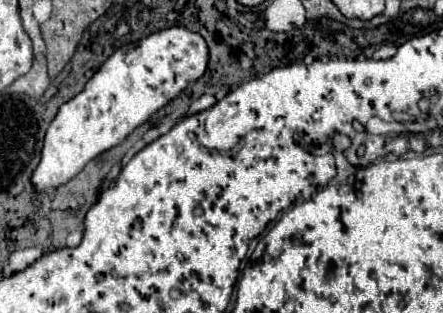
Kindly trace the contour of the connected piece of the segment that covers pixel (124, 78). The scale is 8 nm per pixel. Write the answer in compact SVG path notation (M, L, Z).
M179 26L145 36L143 40L137 42L137 46L119 48L113 56L109 56L109 60L101 66L101 70L85 84L85 90L59 108L55 120L49 124L45 146L41 150L41 162L33 172L35 188L37 190L57 188L67 180L71 180L73 176L77 176L89 160L123 142L137 126L147 122L153 112L157 112L167 102L171 102L177 94L181 94L189 82L199 80L207 70L207 62L209 62L209 50L205 40L199 34Z

